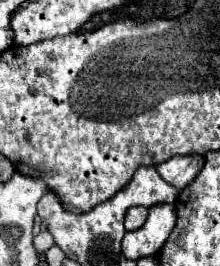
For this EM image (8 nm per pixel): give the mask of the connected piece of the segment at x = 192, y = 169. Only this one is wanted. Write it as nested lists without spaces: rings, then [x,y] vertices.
[[[192,153],[182,157],[170,157],[168,161],[160,163],[156,169],[166,183],[178,189],[184,189],[188,183],[192,183],[192,179],[200,173],[202,167],[204,167],[204,157],[198,153]]]

